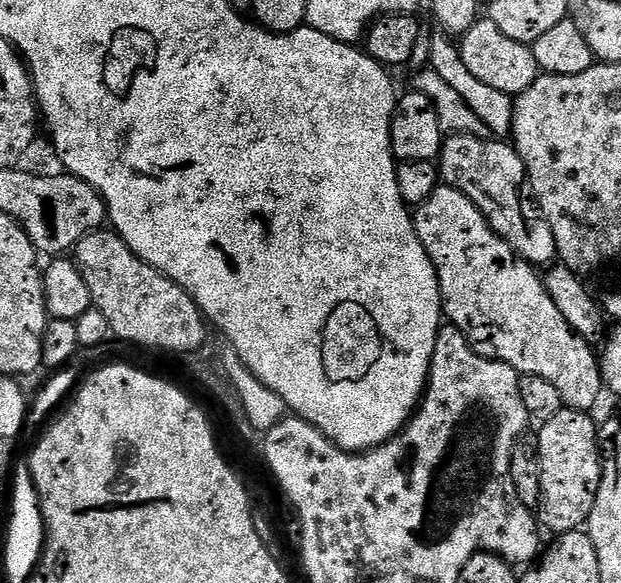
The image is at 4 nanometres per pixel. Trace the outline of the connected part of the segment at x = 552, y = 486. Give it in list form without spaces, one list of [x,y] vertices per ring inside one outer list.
[[[563,408],[552,419],[541,422],[537,430],[540,447],[540,483],[542,498],[536,510],[537,520],[543,530],[551,529],[554,535],[570,533],[574,529],[582,529],[592,515],[592,507],[596,503],[596,495],[600,491],[602,478],[602,452],[598,450],[598,425],[590,418],[589,412],[581,409]]]

